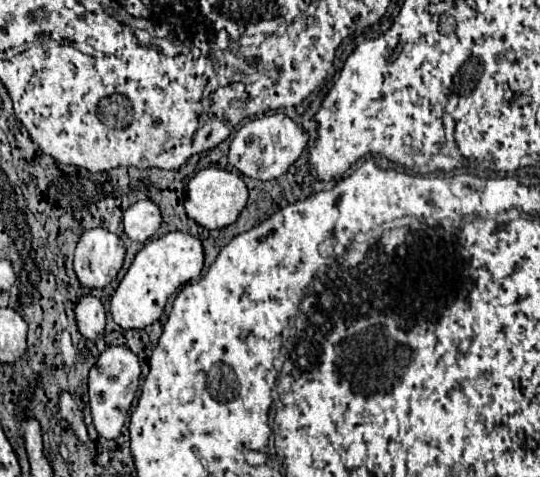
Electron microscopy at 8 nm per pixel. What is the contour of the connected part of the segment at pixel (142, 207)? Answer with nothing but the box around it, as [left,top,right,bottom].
[123,200,161,242]

